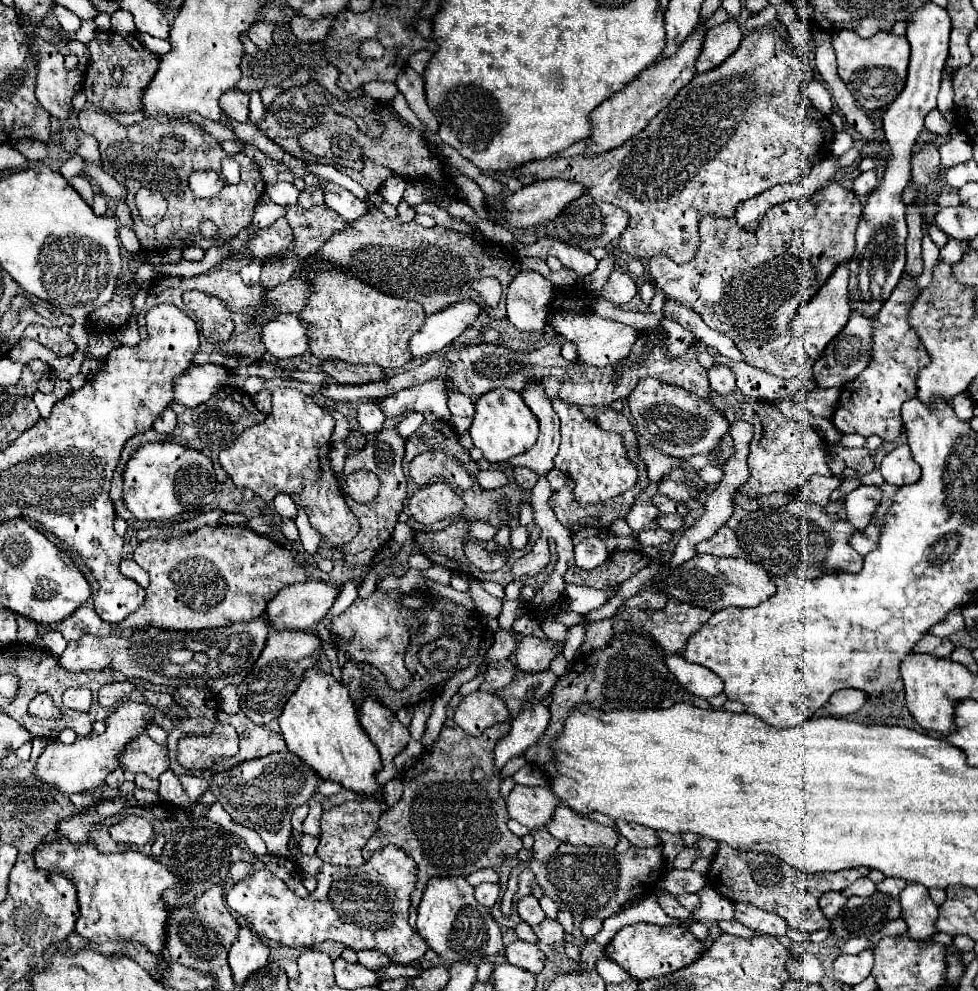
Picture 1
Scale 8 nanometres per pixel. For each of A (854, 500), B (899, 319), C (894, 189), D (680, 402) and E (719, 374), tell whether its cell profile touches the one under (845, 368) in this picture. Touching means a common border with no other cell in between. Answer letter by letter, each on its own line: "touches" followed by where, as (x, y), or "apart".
A: apart
B: touches (870, 355)
C: touches (863, 316)
D: apart
E: apart

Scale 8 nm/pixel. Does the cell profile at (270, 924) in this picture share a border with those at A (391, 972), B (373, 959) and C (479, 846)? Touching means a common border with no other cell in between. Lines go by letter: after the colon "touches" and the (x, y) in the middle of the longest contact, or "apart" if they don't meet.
A: touches (402, 964)
B: touches (376, 949)
C: touches (398, 848)

